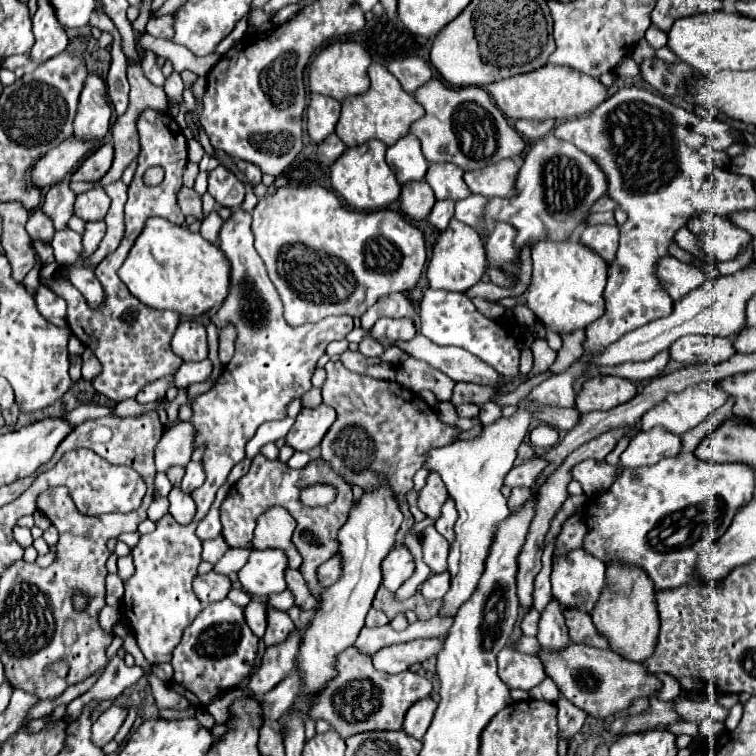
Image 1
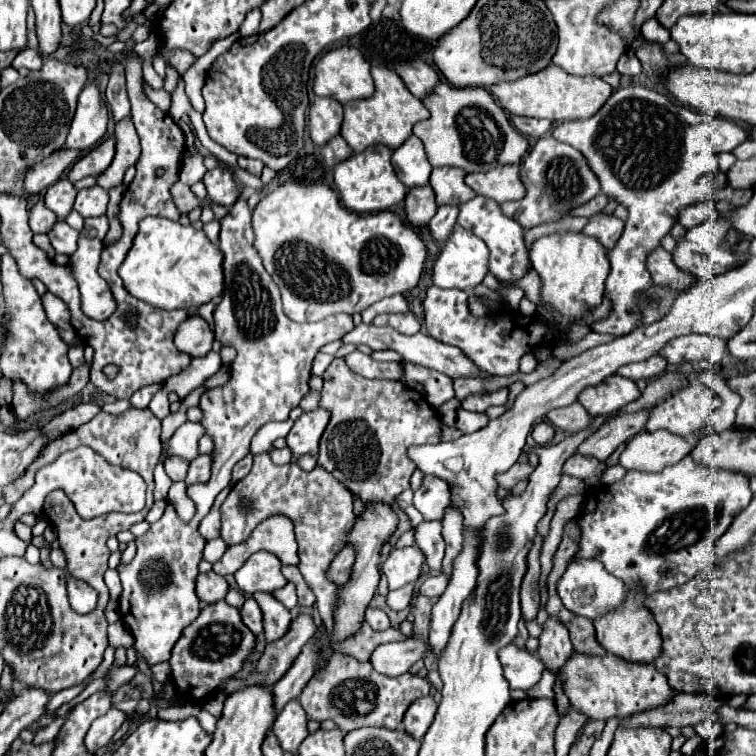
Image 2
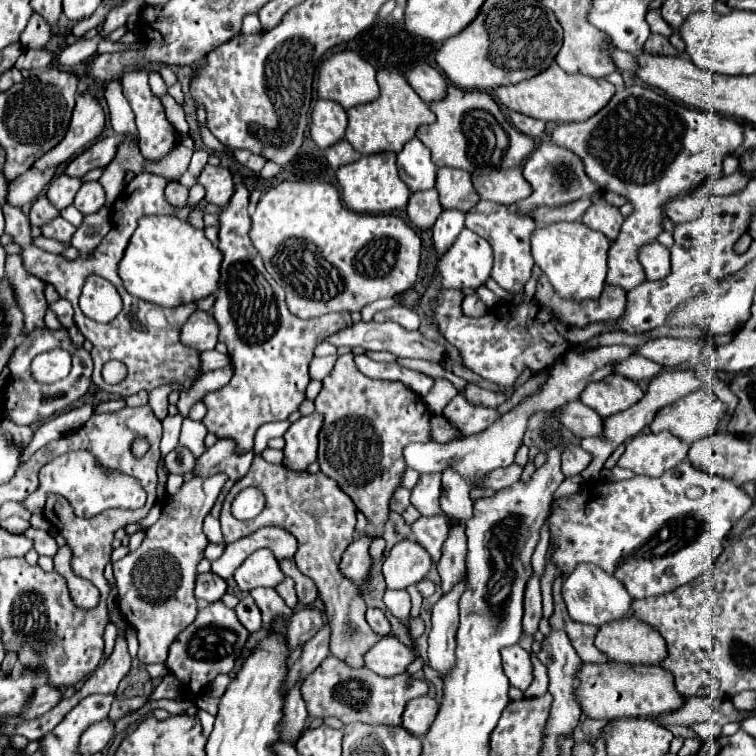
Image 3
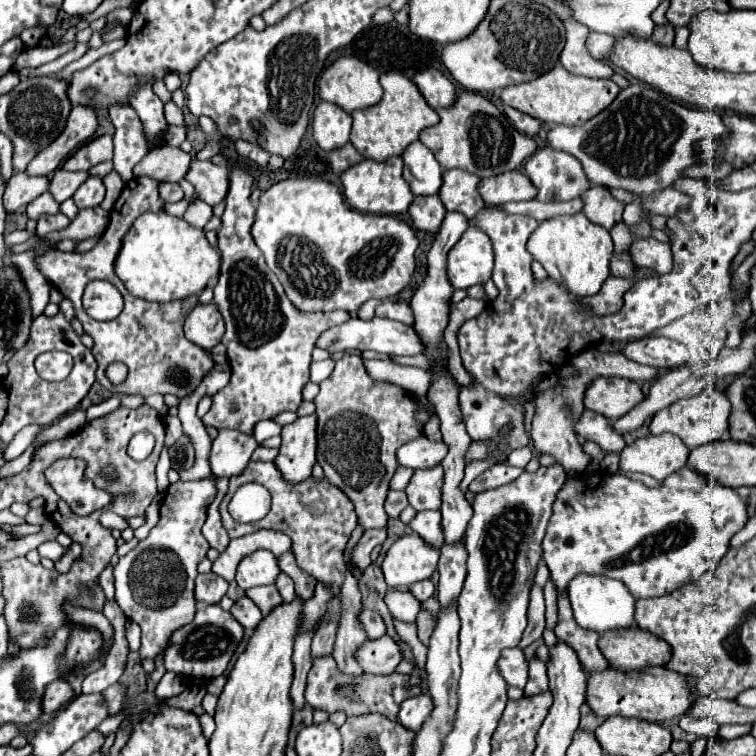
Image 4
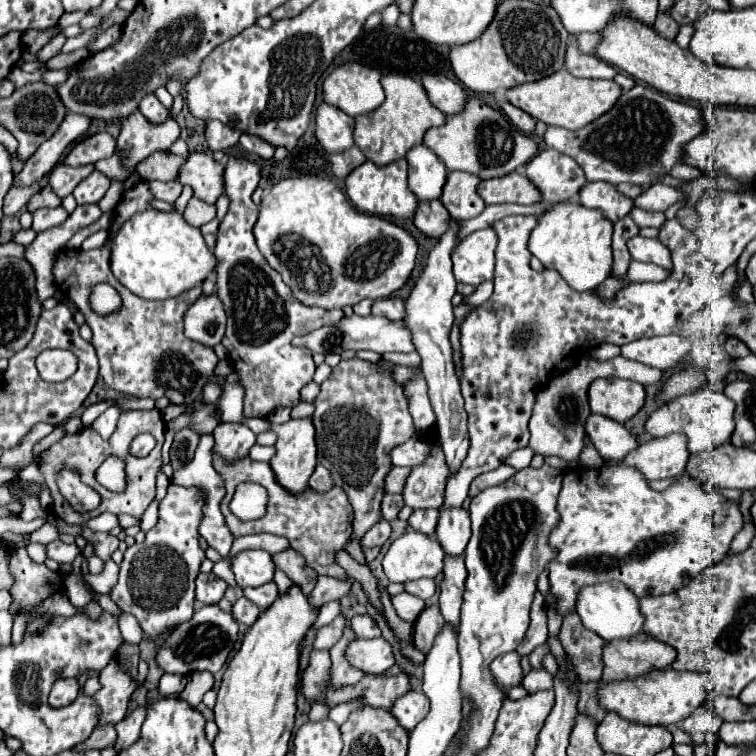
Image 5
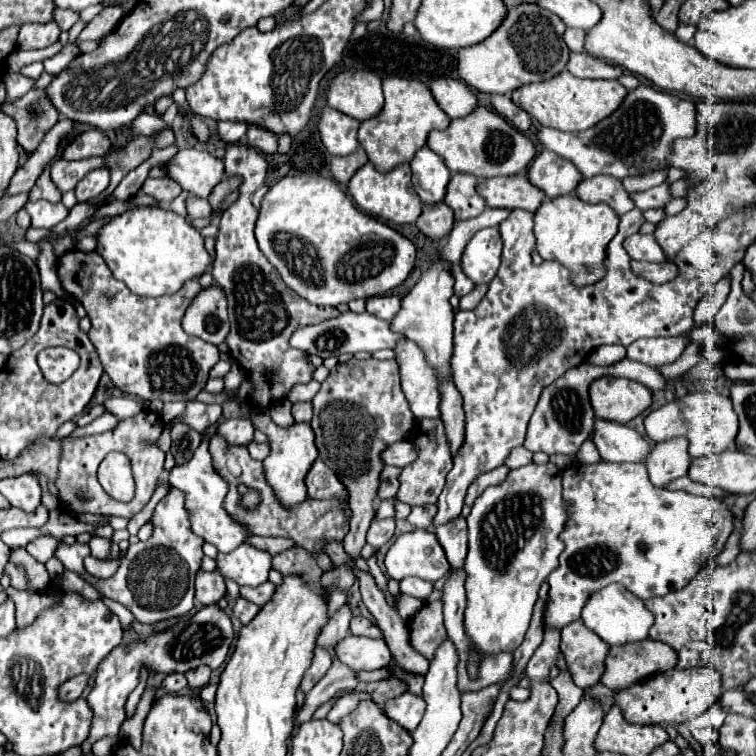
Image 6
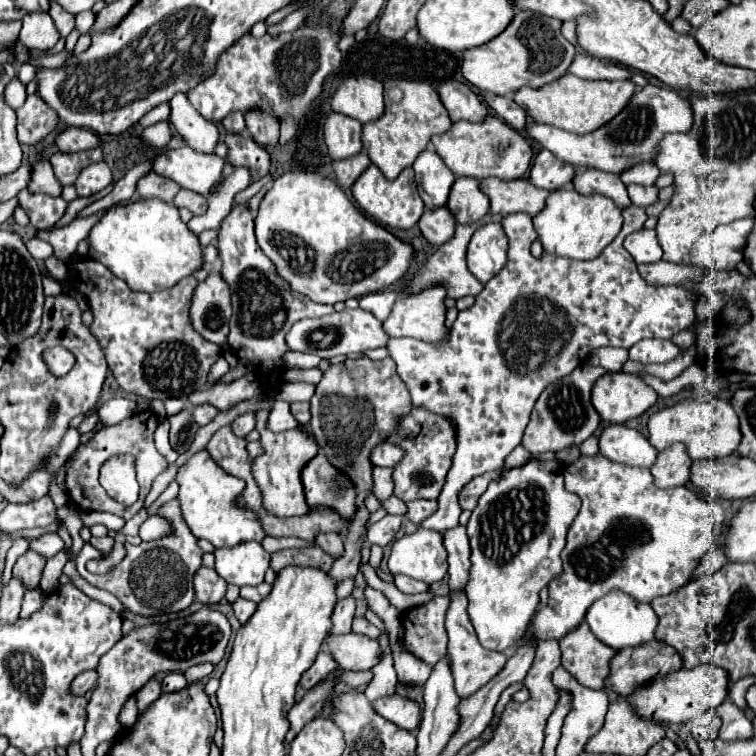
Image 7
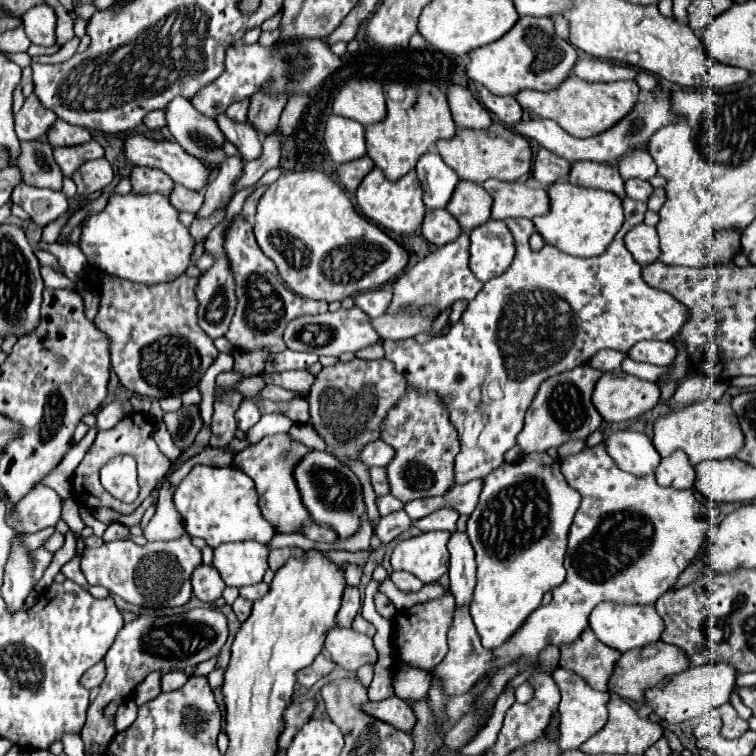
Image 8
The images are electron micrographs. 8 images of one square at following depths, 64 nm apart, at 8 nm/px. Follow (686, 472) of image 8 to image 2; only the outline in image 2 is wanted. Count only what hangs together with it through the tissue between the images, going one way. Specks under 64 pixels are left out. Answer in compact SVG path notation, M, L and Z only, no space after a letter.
M640 432L626 442L626 450L620 454L620 466L626 470L660 472L666 464L676 464L690 454L692 444L670 432Z

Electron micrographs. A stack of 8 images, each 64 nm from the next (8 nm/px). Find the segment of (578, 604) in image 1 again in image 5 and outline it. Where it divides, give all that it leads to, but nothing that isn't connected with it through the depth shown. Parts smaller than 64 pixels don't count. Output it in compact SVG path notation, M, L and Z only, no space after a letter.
M604 582L596 586L582 588L578 596L578 606L576 606L578 616L582 618L582 624L602 636L606 642L610 640L622 640L622 638L632 638L644 632L644 616L638 606L638 598L622 584L622 582Z

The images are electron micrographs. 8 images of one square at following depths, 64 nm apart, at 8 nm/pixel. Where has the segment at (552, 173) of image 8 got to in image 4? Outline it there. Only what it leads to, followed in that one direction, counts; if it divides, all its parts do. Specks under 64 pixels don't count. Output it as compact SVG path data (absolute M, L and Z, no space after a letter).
M550 146L530 156L524 172L538 188L536 200L572 200L590 188L582 164L574 156Z

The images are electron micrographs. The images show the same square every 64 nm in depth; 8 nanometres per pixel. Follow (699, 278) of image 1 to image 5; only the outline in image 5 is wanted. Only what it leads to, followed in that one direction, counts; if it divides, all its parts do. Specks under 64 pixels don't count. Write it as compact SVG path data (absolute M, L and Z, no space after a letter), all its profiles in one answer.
M634 236L628 240L628 250L630 250L632 258L638 262L652 262L662 268L672 268L670 250L656 238Z

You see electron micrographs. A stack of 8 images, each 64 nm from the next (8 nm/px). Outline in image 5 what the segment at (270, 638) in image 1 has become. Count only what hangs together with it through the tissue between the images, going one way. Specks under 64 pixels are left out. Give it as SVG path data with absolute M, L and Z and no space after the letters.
M274 582L262 584L262 586L258 586L258 588L244 588L242 592L244 592L244 596L246 596L248 600L252 600L260 610L266 610L266 608L276 600L276 596L278 596L278 588L276 588Z

